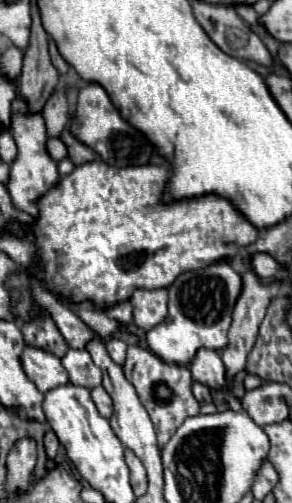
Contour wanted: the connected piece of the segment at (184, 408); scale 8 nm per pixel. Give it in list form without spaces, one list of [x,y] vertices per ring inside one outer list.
[[[133,345],[127,349],[127,361],[123,365],[123,371],[125,371],[125,377],[131,381],[131,385],[135,387],[143,407],[147,409],[147,413],[155,425],[159,449],[165,447],[165,443],[171,439],[171,435],[181,425],[181,421],[185,421],[187,417],[199,415],[199,403],[191,393],[193,377],[189,373],[189,367],[167,365],[149,349],[141,349],[141,347]]]

